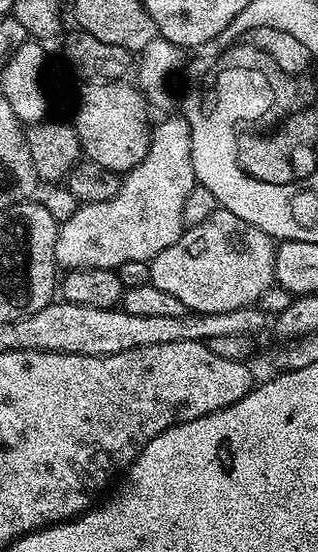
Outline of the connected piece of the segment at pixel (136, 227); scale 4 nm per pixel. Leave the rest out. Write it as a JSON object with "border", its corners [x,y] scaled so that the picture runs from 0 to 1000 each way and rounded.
{"border":[[[579,208],[531,210],[506,226],[478,234],[469,250],[469,275],[409,308],[390,313],[374,351],[336,366],[261,370],[245,375],[230,393],[189,408],[173,438],[173,467],[195,487],[236,486],[349,486],[387,482],[387,475],[437,475],[481,471],[538,438],[569,429],[585,411],[575,395],[575,366],[588,366],[588,351],[601,351],[613,321],[607,315],[607,288],[601,286],[601,236]]]}

